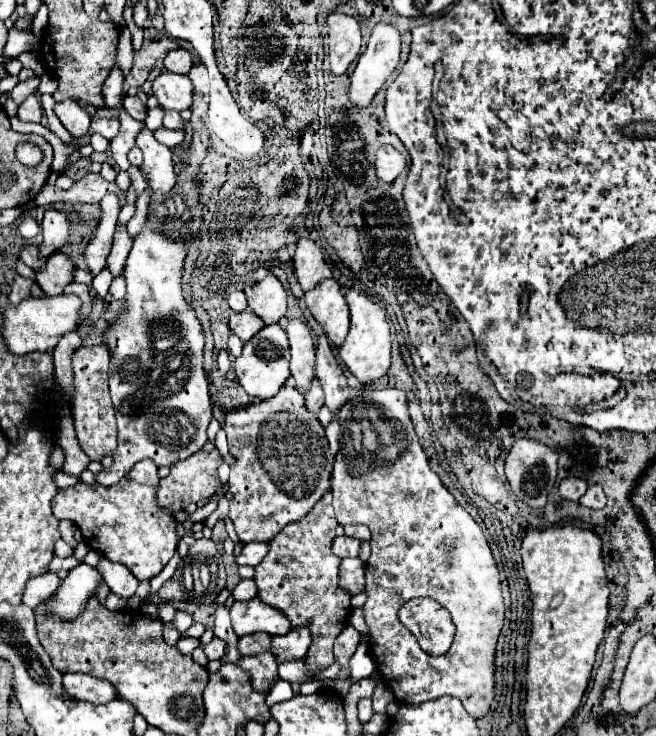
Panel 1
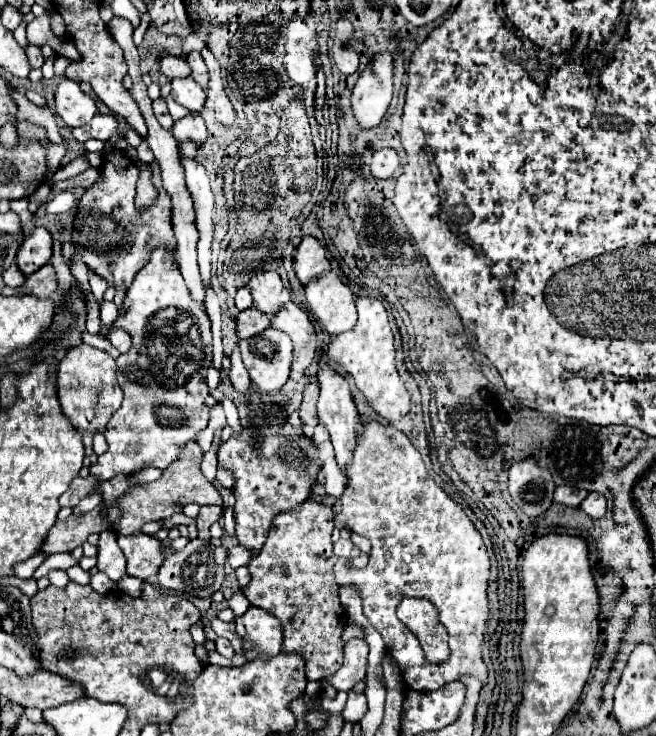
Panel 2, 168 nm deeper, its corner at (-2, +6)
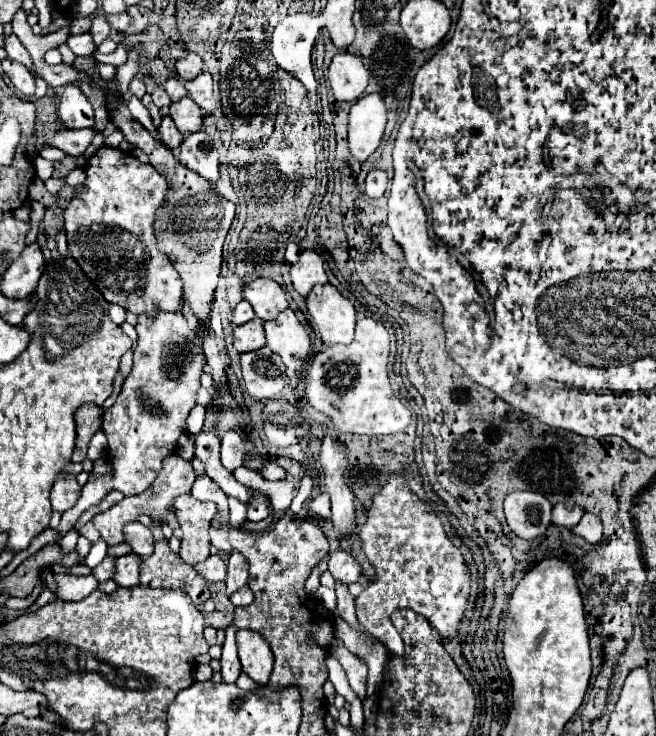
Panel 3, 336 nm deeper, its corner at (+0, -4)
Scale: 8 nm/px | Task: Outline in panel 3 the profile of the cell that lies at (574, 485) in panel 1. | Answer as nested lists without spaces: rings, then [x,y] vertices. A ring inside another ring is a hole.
[[[563,502],[555,504],[553,506],[553,524],[557,526],[565,526],[565,528],[573,528],[581,516],[583,516],[583,508],[581,506],[573,506],[573,508],[567,508]]]

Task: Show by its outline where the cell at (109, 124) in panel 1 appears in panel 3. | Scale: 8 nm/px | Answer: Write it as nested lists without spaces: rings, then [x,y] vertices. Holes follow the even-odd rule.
[[[85,128],[85,130],[61,130],[61,132],[53,134],[53,136],[49,136],[47,144],[65,150],[67,156],[77,158],[77,156],[81,156],[81,154],[87,150],[87,146],[91,144],[91,140],[93,140],[95,134],[99,134],[99,130],[95,130],[95,128]]]

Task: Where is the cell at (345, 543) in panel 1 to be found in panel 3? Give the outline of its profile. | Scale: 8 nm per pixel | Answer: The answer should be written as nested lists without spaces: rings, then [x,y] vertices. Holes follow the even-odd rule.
[[[337,550],[329,554],[329,572],[335,580],[343,580],[347,584],[357,582],[361,576],[361,564],[345,550]]]

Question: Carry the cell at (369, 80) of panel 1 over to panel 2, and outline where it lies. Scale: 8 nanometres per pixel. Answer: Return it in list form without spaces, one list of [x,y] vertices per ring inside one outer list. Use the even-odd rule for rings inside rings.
[[[377,54],[375,62],[367,66],[351,96],[353,114],[363,128],[377,128],[385,118],[393,98],[393,58],[391,54]]]

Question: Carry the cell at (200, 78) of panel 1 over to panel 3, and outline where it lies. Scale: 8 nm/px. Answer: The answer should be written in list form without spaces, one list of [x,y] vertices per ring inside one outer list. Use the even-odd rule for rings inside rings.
[[[191,52],[191,54],[187,54],[185,58],[177,60],[175,70],[177,70],[177,74],[179,74],[179,78],[181,78],[183,82],[195,80],[195,78],[201,74],[201,70],[203,70],[203,60],[201,60],[199,54],[193,54],[193,52]]]

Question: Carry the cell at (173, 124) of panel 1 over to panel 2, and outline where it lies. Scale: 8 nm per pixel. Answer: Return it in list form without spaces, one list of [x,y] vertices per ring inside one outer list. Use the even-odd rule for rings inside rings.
[[[199,114],[185,116],[175,122],[173,136],[177,142],[195,142],[197,146],[203,146],[207,140],[207,128]]]

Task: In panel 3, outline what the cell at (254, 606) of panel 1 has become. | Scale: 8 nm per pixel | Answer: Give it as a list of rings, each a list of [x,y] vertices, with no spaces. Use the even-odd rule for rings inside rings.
[[[237,630],[237,648],[243,672],[247,672],[257,684],[267,684],[273,668],[273,652],[269,642],[253,630]]]

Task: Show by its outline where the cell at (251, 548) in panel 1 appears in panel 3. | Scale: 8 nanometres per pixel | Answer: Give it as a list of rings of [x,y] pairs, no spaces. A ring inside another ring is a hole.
[[[215,554],[215,556],[209,556],[205,562],[197,564],[195,570],[201,572],[207,582],[221,582],[221,580],[227,578],[227,564],[225,564],[225,560],[223,560],[221,556],[217,556],[217,554]]]

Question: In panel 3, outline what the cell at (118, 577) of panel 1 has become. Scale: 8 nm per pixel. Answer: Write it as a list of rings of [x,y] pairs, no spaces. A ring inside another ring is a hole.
[[[105,556],[105,560],[93,568],[93,576],[99,580],[99,582],[107,582],[115,576],[115,558],[113,556]]]

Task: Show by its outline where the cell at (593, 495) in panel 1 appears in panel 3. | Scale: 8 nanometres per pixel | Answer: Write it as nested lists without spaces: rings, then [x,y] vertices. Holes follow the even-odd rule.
[[[585,512],[585,514],[583,514],[583,518],[581,518],[581,522],[573,528],[573,532],[575,532],[575,534],[579,534],[579,536],[583,536],[587,542],[595,544],[595,542],[599,542],[599,540],[601,540],[601,536],[603,536],[601,520],[599,520],[595,514]]]

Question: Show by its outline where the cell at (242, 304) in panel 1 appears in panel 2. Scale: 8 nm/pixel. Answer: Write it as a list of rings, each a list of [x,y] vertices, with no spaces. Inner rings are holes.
[[[245,286],[245,288],[241,288],[241,290],[237,292],[237,296],[235,296],[235,306],[237,306],[239,310],[247,310],[247,308],[251,308],[251,306],[253,306],[251,292],[249,292],[249,288],[247,288],[247,286]]]

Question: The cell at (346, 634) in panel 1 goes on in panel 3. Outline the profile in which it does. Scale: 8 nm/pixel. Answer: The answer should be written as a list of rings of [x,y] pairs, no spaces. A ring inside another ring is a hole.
[[[333,642],[331,656],[335,656],[341,662],[341,666],[347,672],[349,686],[353,688],[353,692],[359,698],[363,698],[365,696],[365,684],[367,684],[367,664],[359,656],[351,654],[341,642]]]

